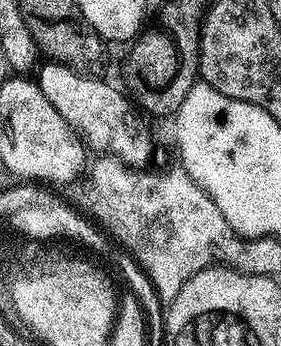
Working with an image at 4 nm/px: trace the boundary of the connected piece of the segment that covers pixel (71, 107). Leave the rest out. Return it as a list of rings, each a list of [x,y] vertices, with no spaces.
[[[41,62],[39,71],[38,82],[42,93],[46,93],[46,101],[50,101],[50,105],[54,105],[58,113],[62,113],[62,117],[72,126],[72,130],[91,150],[93,147],[96,153],[109,151],[134,165],[134,141],[141,124],[128,116],[132,107],[124,100],[124,95],[118,88],[103,83],[103,78],[80,75],[61,63]]]

